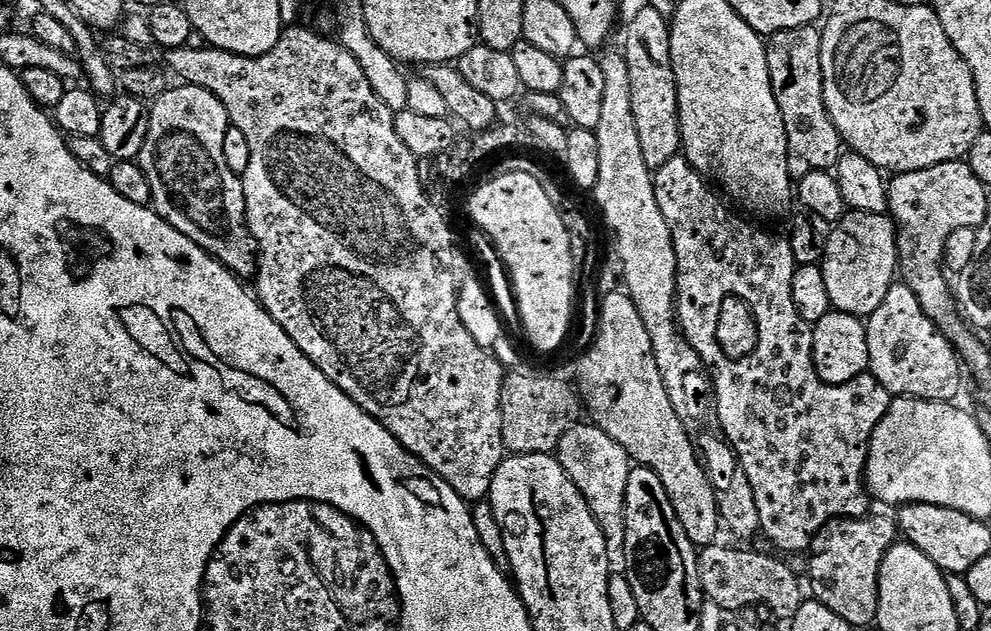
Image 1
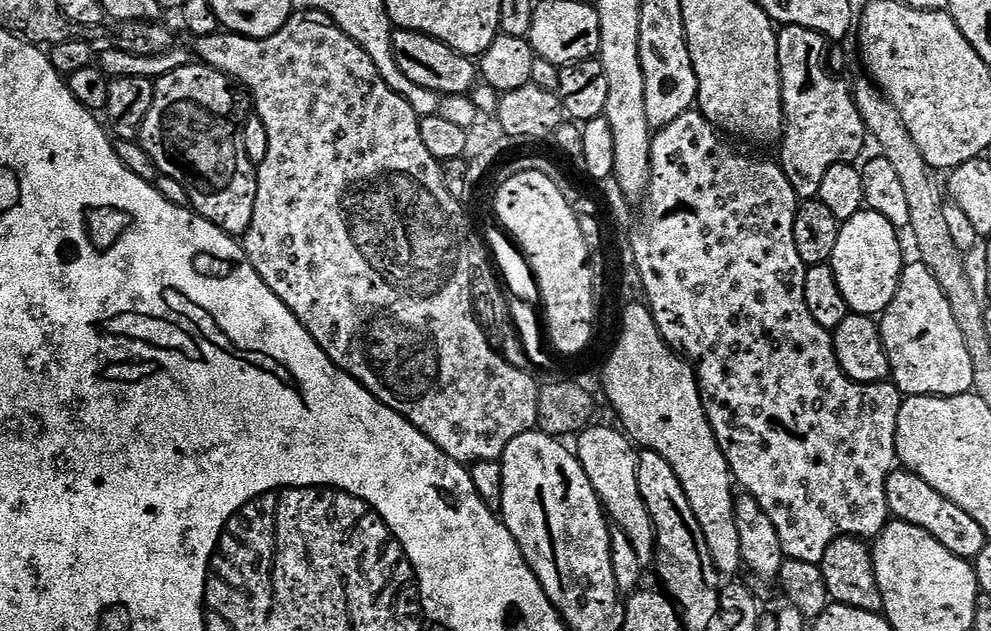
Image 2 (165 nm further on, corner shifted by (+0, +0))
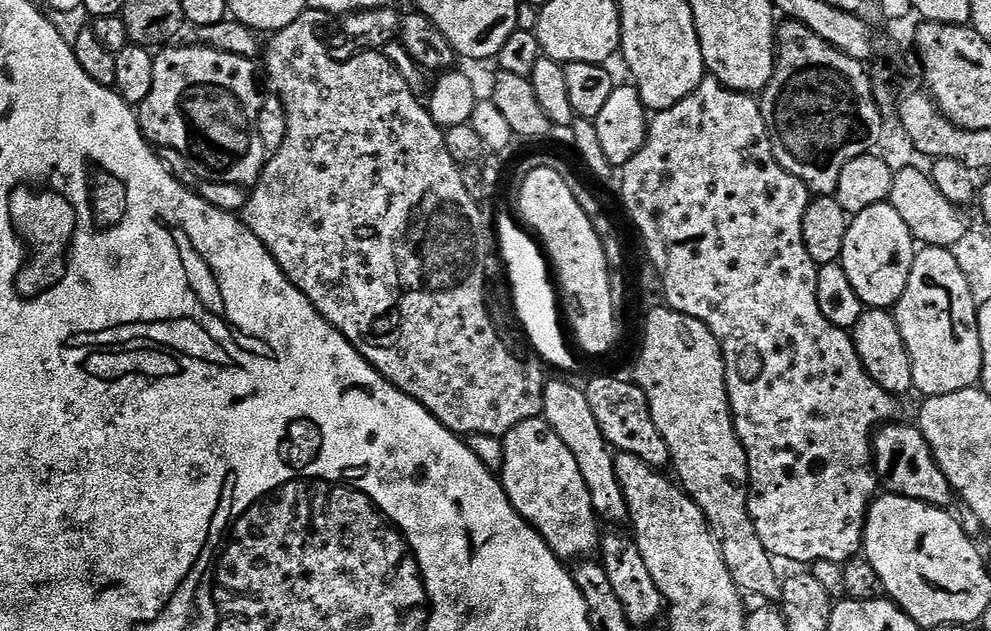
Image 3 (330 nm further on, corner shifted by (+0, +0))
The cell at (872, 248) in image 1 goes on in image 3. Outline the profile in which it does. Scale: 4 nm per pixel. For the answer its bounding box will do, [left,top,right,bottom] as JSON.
[838,202,918,310]

